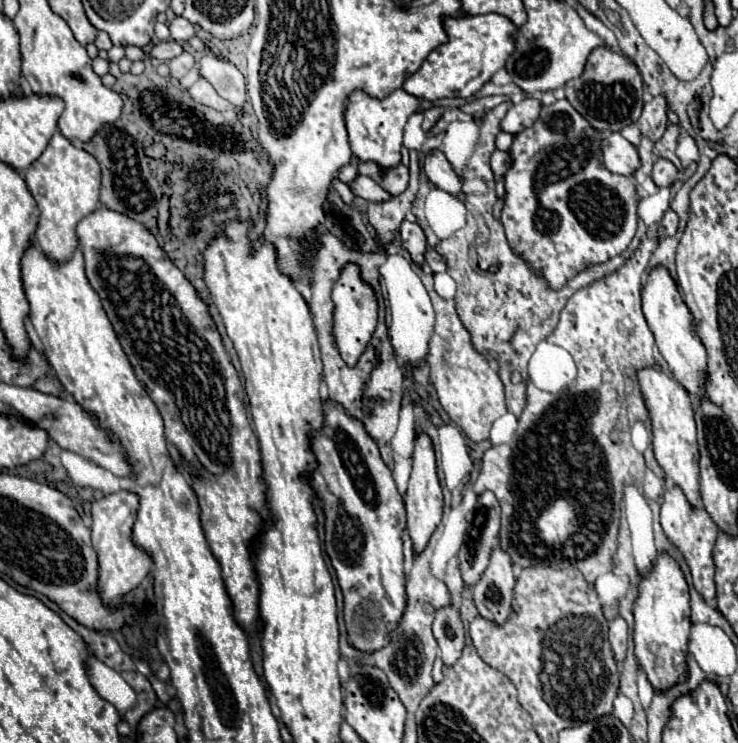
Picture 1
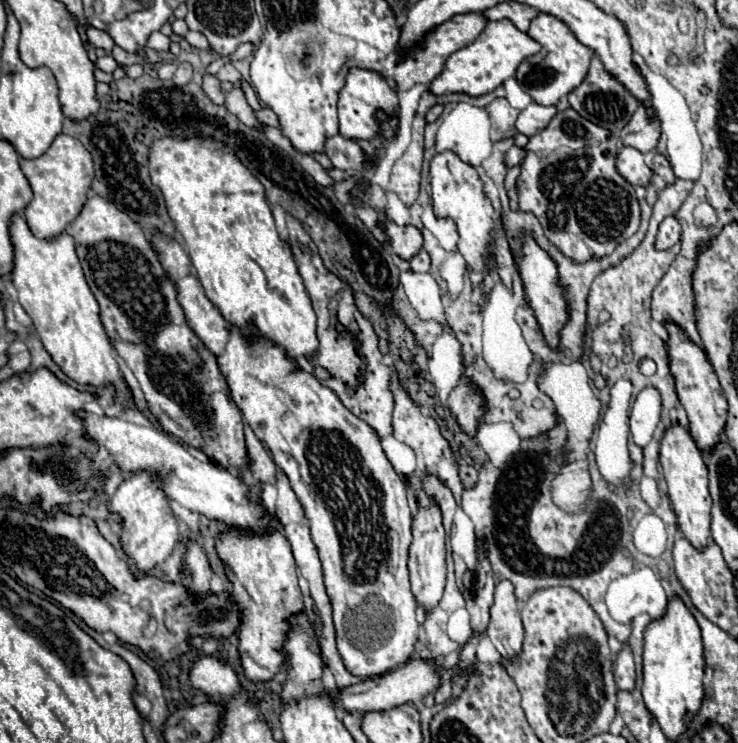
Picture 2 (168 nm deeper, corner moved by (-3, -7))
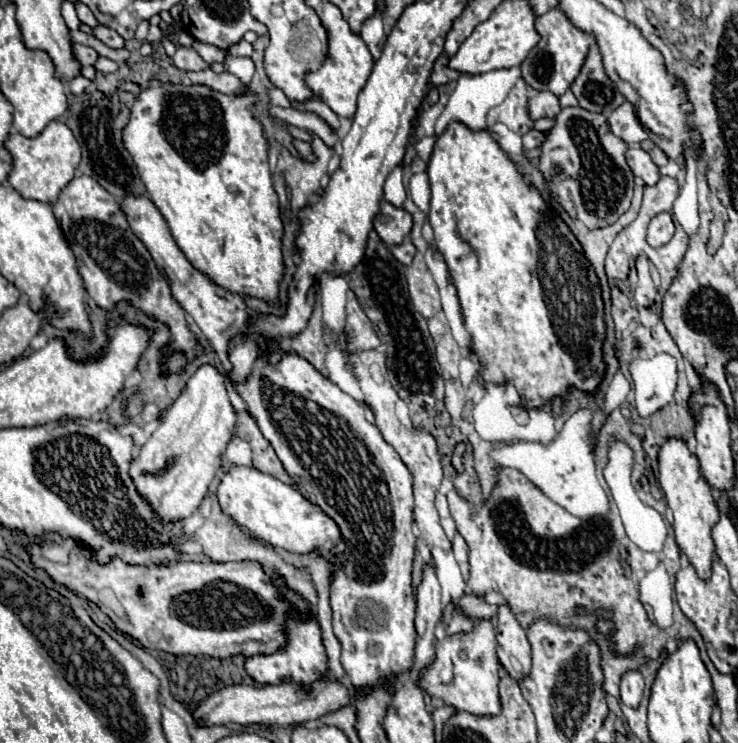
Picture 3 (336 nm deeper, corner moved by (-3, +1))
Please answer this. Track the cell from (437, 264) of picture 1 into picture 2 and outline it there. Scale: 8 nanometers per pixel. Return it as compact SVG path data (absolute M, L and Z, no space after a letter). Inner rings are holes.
M422 250L418 256L414 256L414 258L410 260L410 268L412 268L414 272L428 272L428 270L430 270L430 256L428 256L428 252Z

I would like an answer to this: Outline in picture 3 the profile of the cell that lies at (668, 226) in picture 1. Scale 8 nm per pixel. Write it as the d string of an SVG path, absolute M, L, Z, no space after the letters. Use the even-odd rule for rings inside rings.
M662 212L660 216L654 216L650 226L648 226L648 244L658 248L670 242L670 238L674 236L674 224L672 224L672 216Z

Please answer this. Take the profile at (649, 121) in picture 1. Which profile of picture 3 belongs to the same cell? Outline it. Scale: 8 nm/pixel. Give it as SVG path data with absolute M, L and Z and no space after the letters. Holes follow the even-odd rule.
M624 102L620 108L616 108L614 112L610 112L610 116L606 118L610 130L622 138L624 142L628 144L638 144L642 140L648 138L644 126L640 124L638 116L636 116L636 110L630 102Z

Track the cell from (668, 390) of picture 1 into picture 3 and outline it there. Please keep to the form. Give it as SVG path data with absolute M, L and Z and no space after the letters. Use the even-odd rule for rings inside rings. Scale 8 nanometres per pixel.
M668 440L658 454L658 462L660 462L660 478L658 478L660 488L674 516L672 526L676 534L676 544L680 552L688 558L688 562L694 566L696 574L702 580L708 580L712 576L712 560L714 560L714 540L710 536L710 530L718 522L718 508L712 498L712 490L706 484L706 480L700 476L698 458L688 450L686 442Z

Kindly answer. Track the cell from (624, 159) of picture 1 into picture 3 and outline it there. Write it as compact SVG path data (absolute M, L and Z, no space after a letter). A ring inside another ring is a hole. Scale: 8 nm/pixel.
M632 146L626 152L626 160L628 160L632 172L636 176L640 176L646 182L646 186L654 186L660 180L658 166L652 162L652 158L648 156L648 152L644 152L640 146Z

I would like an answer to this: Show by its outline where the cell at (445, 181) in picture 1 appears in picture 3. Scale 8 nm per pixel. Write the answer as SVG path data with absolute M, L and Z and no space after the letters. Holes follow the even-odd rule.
M450 122L446 126L446 130L436 136L434 142L434 150L428 162L428 180L430 180L430 212L428 212L428 222L434 230L434 246L436 250L442 254L446 266L448 266L448 274L450 274L450 282L456 288L458 300L460 300L460 308L462 308L462 322L464 328L470 332L472 340L470 340L470 350L472 354L478 356L478 364L480 364L480 378L486 384L496 384L496 386L516 386L518 394L520 394L520 406L524 410L532 410L532 408L542 408L548 402L554 402L556 398L564 400L570 392L570 388L576 388L580 392L588 392L588 394L596 394L598 386L604 380L606 374L606 362L604 362L604 340L606 340L606 324L604 324L604 302L602 302L602 290L600 290L600 282L598 276L594 272L594 266L586 260L582 244L576 240L576 236L572 234L572 230L566 226L566 222L560 218L560 214L556 214L554 210L548 208L546 200L542 198L540 190L532 188L522 172L520 166L500 148L500 144L484 130L470 130L466 124L462 122Z

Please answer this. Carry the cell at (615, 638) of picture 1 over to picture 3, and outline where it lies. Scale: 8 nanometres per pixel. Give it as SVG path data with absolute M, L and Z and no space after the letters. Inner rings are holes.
M638 670L628 672L622 676L622 684L620 684L620 700L626 706L638 708L640 700L642 700L642 692L644 692L644 678Z

